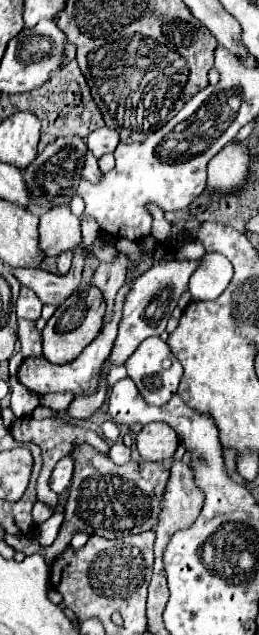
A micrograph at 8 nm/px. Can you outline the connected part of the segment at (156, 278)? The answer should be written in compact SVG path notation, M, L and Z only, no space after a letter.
M158 260L158 262L152 264L150 270L146 270L136 280L132 280L130 290L124 298L124 306L122 306L118 336L116 336L116 342L114 342L114 348L112 348L112 358L110 358L112 362L124 364L128 354L132 354L132 350L136 350L136 346L142 340L146 340L150 336L160 336L166 330L166 322L168 322L172 310L176 308L180 294L186 290L188 278L190 278L194 268L196 268L194 260L182 260L182 262L178 262L178 260Z

